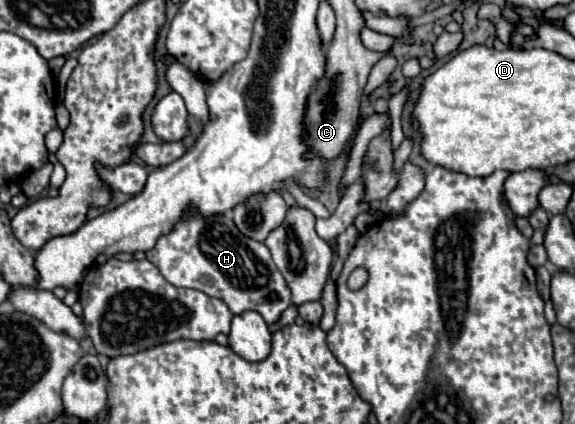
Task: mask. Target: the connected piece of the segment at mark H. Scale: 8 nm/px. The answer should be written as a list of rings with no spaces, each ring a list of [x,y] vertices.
[[[195,208],[187,210],[183,220],[159,240],[159,246],[147,252],[147,260],[151,260],[173,286],[193,288],[219,298],[233,314],[255,310],[267,324],[275,324],[283,310],[291,306],[291,290],[275,268],[269,248],[241,234],[229,214],[201,216]]]

